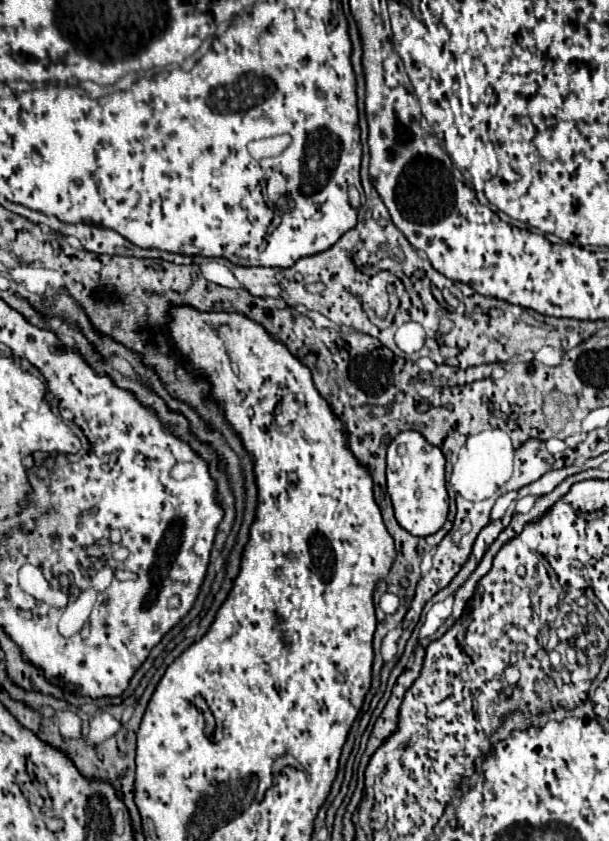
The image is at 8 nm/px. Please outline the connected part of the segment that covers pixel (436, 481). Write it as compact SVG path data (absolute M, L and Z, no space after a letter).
M400 432L388 446L388 494L394 504L398 524L414 536L430 536L438 532L448 514L448 492L444 456L428 444L418 432Z

